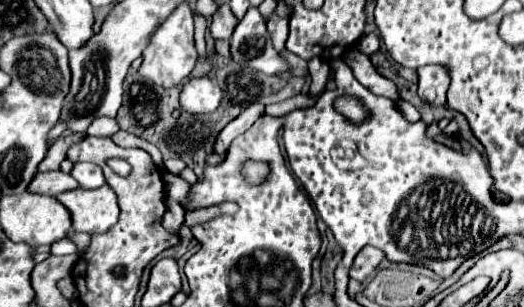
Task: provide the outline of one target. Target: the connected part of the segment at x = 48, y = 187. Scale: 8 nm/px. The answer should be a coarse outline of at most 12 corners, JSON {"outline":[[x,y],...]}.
{"outline":[[37,172],[27,186],[33,194],[57,196],[79,184],[71,174]]}

